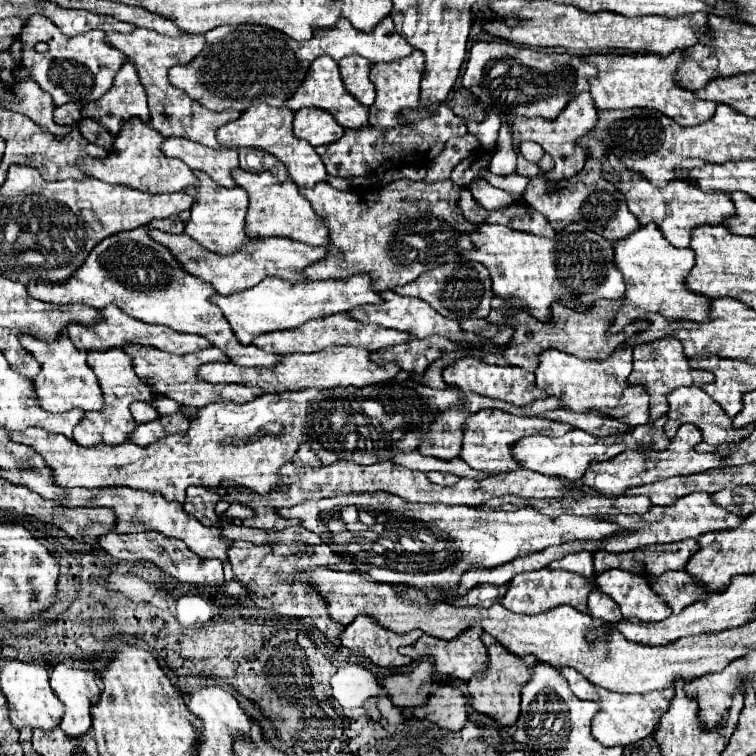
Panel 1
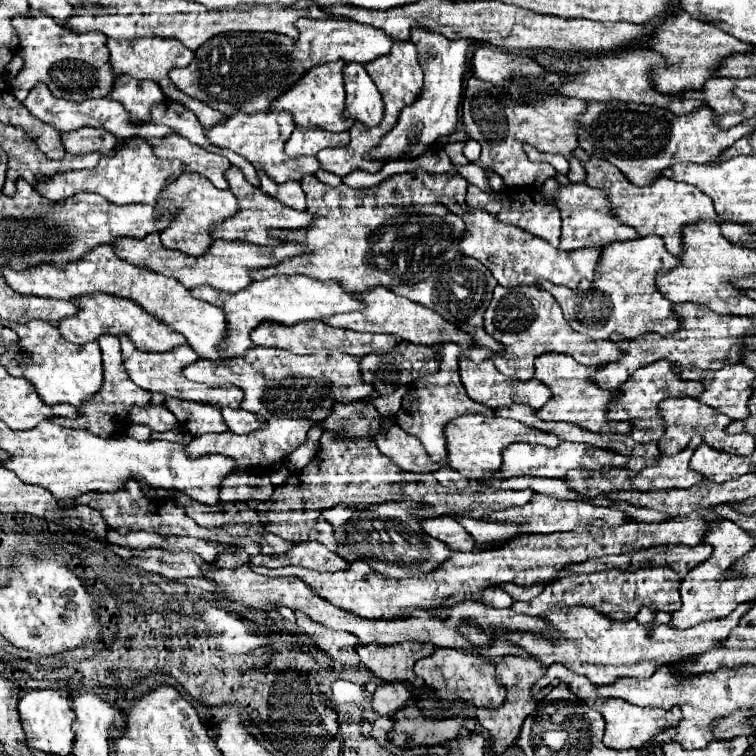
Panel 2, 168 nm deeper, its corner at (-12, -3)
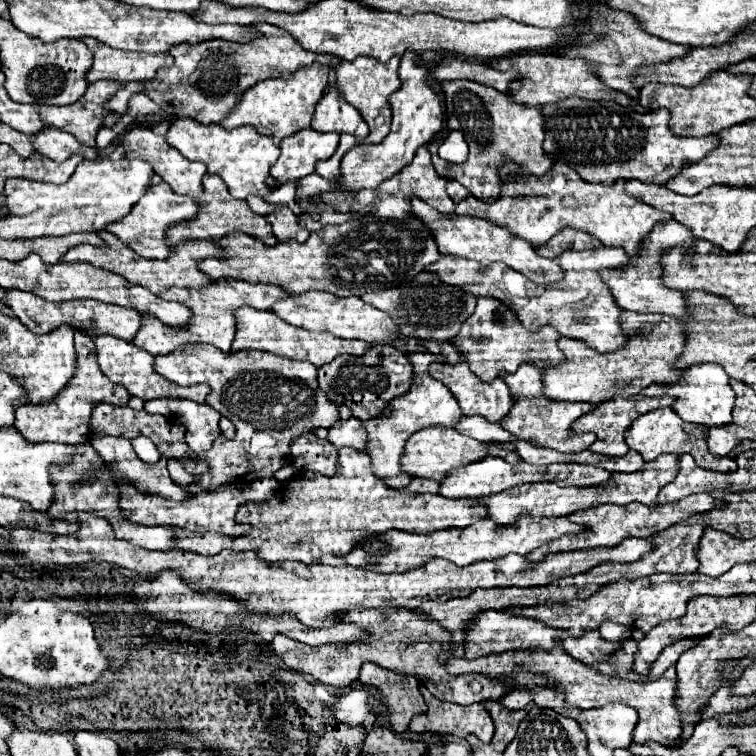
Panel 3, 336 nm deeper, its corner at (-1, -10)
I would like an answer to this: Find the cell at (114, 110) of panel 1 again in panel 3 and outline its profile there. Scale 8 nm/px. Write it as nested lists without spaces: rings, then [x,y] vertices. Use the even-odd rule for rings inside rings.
[[[129,82],[129,84],[125,84],[125,86],[105,104],[105,108],[111,110],[111,112],[117,112],[117,114],[123,114],[123,112],[127,112],[129,98],[131,98],[133,94],[137,94],[137,92],[143,92],[143,84],[141,84],[141,82]]]

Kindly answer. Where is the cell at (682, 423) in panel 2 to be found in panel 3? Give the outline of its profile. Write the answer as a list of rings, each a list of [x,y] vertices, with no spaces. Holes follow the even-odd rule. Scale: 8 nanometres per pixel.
[[[659,408],[659,410],[651,410],[643,416],[639,416],[637,420],[633,420],[633,424],[629,426],[629,430],[625,432],[625,442],[629,444],[629,448],[637,450],[645,462],[655,460],[661,454],[691,454],[695,458],[695,464],[699,468],[705,470],[715,470],[715,472],[735,472],[737,470],[737,462],[729,456],[713,456],[707,450],[707,432],[703,426],[695,426],[695,424],[687,424],[683,422],[671,408]]]

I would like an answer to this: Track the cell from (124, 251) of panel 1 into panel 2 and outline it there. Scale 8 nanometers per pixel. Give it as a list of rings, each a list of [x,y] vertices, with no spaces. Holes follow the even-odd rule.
[[[102,245],[100,249],[94,249],[88,257],[84,257],[84,261],[74,261],[64,269],[52,269],[50,265],[40,265],[36,269],[26,269],[24,273],[2,269],[2,275],[12,285],[12,289],[20,291],[22,295],[76,301],[78,297],[84,297],[88,293],[90,295],[108,293],[136,301],[136,305],[140,305],[144,311],[160,319],[166,327],[182,333],[188,339],[188,345],[198,353],[198,357],[210,359],[214,363],[226,359],[220,349],[220,343],[226,339],[228,331],[224,311],[220,307],[214,307],[210,303],[192,297],[192,293],[184,285],[180,285],[180,281],[176,281],[174,277],[166,277],[158,271],[138,267],[120,259],[112,245]]]

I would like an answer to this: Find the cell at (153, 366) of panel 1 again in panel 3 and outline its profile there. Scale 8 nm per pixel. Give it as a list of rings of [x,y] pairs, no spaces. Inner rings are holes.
[[[95,336],[93,338],[95,346],[97,346],[97,360],[99,360],[99,368],[101,372],[115,384],[121,384],[131,396],[139,396],[143,400],[153,400],[153,398],[165,398],[165,396],[175,396],[175,398],[187,398],[193,402],[203,402],[205,396],[209,394],[207,384],[193,384],[193,386],[177,386],[169,380],[165,380],[163,376],[159,376],[153,370],[153,360],[155,356],[151,356],[149,352],[141,352],[139,348],[133,348],[133,344],[115,338],[115,336]]]

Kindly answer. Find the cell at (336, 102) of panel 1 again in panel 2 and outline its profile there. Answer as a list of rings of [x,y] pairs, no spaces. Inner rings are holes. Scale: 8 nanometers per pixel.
[[[324,63],[312,73],[306,73],[300,79],[300,85],[294,85],[272,105],[276,111],[290,111],[294,115],[294,121],[298,127],[320,127],[320,129],[332,129],[332,131],[348,131],[356,121],[350,117],[344,117],[344,105],[346,105],[346,91],[344,91],[344,63]]]

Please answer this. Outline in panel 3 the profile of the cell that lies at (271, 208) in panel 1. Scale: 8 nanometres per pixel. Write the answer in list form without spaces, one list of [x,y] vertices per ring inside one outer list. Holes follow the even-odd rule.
[[[205,174],[203,176],[203,190],[205,190],[205,194],[197,200],[201,204],[199,210],[197,210],[197,216],[193,220],[169,226],[167,232],[165,232],[167,244],[179,244],[179,242],[185,242],[185,240],[219,240],[233,230],[249,234],[253,238],[259,238],[267,246],[277,244],[277,240],[271,232],[271,224],[263,216],[251,216],[249,204],[245,200],[237,200],[237,198],[229,196],[229,190],[225,188],[225,184],[217,176]]]

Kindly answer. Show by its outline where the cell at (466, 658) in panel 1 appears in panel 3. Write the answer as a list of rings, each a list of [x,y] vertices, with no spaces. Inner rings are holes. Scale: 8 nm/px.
[[[421,686],[421,694],[427,704],[427,714],[415,716],[409,724],[411,732],[435,732],[435,734],[455,734],[461,738],[467,738],[469,734],[475,734],[481,742],[491,742],[493,738],[493,720],[489,714],[485,714],[485,708],[481,704],[471,706],[459,706],[451,702],[441,702],[431,696],[431,692]]]

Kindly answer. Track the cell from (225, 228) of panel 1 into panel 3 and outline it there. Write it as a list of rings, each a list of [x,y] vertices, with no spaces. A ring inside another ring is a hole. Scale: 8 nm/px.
[[[161,182],[157,186],[147,188],[145,194],[141,196],[141,200],[133,206],[133,210],[127,216],[123,216],[121,220],[107,224],[107,230],[111,234],[115,234],[121,242],[129,244],[129,248],[133,252],[137,252],[139,256],[163,260],[169,254],[169,246],[165,242],[165,230],[171,224],[177,224],[177,222],[183,222],[183,220],[191,220],[195,216],[197,208],[199,206],[189,196],[179,196],[169,188],[169,184]]]

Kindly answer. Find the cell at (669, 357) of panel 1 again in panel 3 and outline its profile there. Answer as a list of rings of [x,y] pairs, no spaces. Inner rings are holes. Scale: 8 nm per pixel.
[[[645,396],[615,398],[615,400],[609,400],[609,402],[597,404],[595,410],[591,410],[591,412],[583,414],[581,418],[577,418],[571,426],[571,432],[573,434],[583,434],[583,432],[597,434],[597,440],[589,446],[591,452],[597,452],[597,454],[603,454],[603,456],[625,456],[629,446],[627,446],[623,434],[631,426],[631,422],[635,418],[639,418],[641,414],[649,412],[649,410],[655,410],[655,408],[661,408],[661,406],[671,406],[671,404],[673,404],[673,398],[669,398],[669,396],[663,396],[663,398],[645,398]]]

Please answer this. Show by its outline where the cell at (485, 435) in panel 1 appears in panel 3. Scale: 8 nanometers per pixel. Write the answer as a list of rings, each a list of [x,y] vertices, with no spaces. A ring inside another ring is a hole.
[[[433,426],[433,428],[423,428],[415,432],[407,444],[405,452],[401,456],[401,470],[413,478],[431,478],[435,482],[441,482],[445,478],[445,472],[451,468],[459,468],[465,464],[473,464],[477,460],[483,460],[485,456],[495,456],[503,458],[509,464],[519,464],[519,456],[515,452],[505,452],[501,450],[499,444],[495,442],[479,442],[469,436],[461,436],[455,428],[443,428],[443,426]]]

